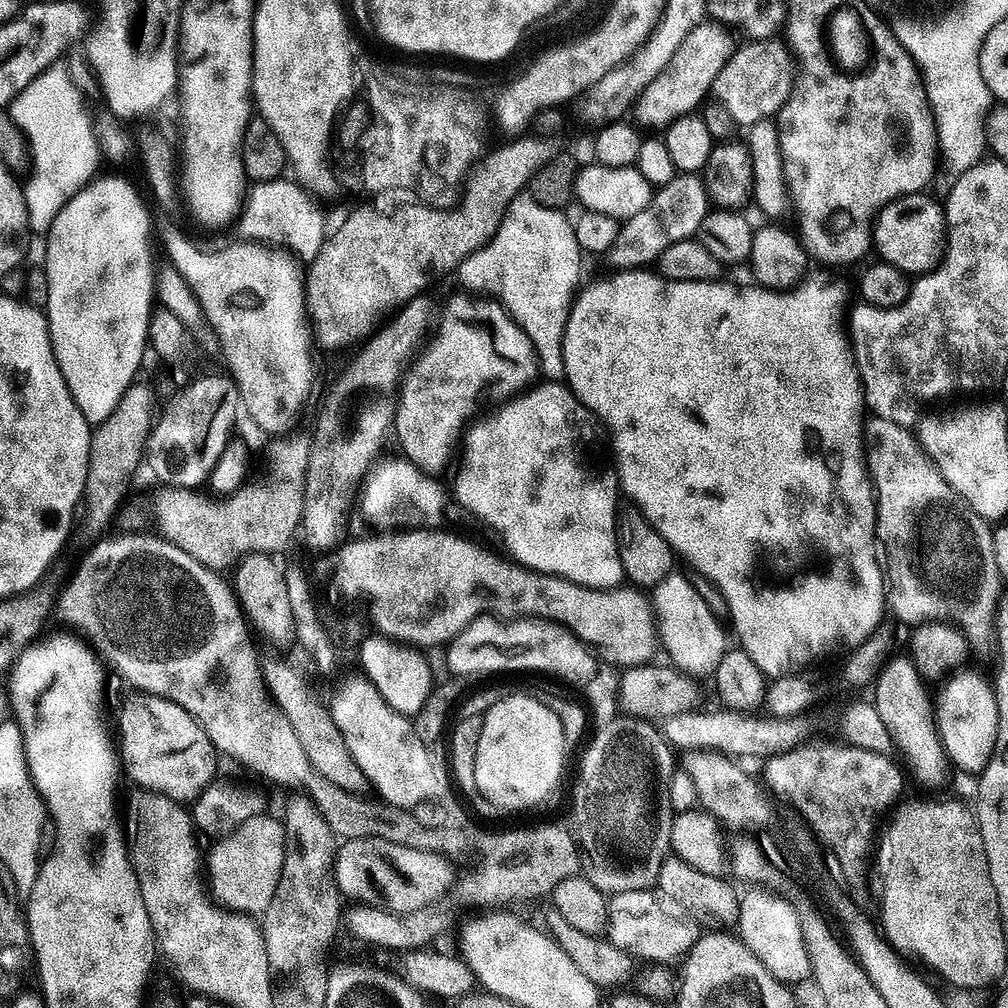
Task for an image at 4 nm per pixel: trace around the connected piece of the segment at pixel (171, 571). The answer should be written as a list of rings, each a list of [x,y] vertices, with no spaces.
[[[120,534],[116,536],[110,536],[106,540],[105,538],[100,538],[95,541],[87,549],[88,552],[84,556],[84,561],[81,562],[80,565],[76,568],[76,573],[72,576],[72,581],[69,582],[68,585],[63,585],[63,588],[59,591],[58,599],[55,603],[55,611],[59,614],[62,619],[65,620],[66,623],[69,624],[69,629],[75,630],[77,633],[83,634],[87,641],[95,648],[95,651],[99,653],[101,657],[107,662],[107,665],[111,668],[116,668],[117,672],[130,684],[133,684],[134,687],[137,688],[140,694],[147,694],[150,696],[157,696],[160,699],[168,699],[170,702],[177,703],[178,706],[182,706],[183,710],[186,710],[186,713],[190,714],[197,720],[198,726],[205,731],[206,737],[210,738],[210,742],[213,743],[213,746],[219,752],[221,757],[226,758],[229,756],[232,760],[237,760],[238,763],[241,764],[244,768],[249,768],[252,772],[257,772],[260,776],[265,776],[268,780],[273,780],[276,784],[285,784],[288,787],[288,790],[297,789],[300,785],[300,780],[312,780],[312,776],[308,776],[311,770],[313,770],[311,766],[311,762],[307,760],[307,756],[304,750],[302,750],[302,746],[299,745],[298,737],[294,734],[294,729],[290,726],[290,721],[287,718],[286,714],[282,712],[279,706],[275,703],[272,699],[271,694],[268,692],[268,686],[263,678],[263,670],[261,668],[262,660],[261,657],[256,657],[256,648],[252,645],[252,636],[253,633],[250,631],[250,625],[245,617],[243,608],[240,607],[239,600],[236,599],[236,594],[231,583],[228,584],[226,581],[223,580],[225,578],[219,571],[212,571],[208,569],[206,566],[202,564],[202,562],[196,561],[194,558],[190,556],[190,554],[186,554],[185,550],[180,550],[178,546],[172,545],[168,540],[161,539],[159,535],[152,534],[152,536],[142,536],[143,534]]]

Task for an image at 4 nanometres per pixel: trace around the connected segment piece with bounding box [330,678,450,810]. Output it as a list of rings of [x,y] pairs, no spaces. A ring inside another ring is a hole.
[[[359,679],[333,694],[330,711],[350,754],[362,768],[369,785],[376,787],[376,796],[386,805],[407,810],[418,806],[418,802],[440,800],[450,787],[450,780],[436,769],[428,753],[429,745],[418,738],[415,723],[394,711],[368,679]]]

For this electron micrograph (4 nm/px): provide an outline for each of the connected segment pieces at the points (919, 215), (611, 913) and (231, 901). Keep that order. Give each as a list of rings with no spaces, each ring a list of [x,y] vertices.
[[[924,192],[899,196],[880,211],[872,229],[875,251],[880,251],[879,259],[885,264],[898,266],[898,270],[907,272],[912,278],[923,276],[926,272],[935,272],[944,258],[946,247],[943,207],[935,199],[927,200],[926,197]]]
[[[630,890],[629,893],[613,895],[608,900],[607,937],[614,946],[618,946],[618,950],[637,961],[653,960],[656,964],[668,964],[676,959],[679,961],[688,955],[688,951],[700,939],[702,928],[697,921],[667,910],[672,911],[652,890]]]
[[[255,816],[242,822],[242,826],[238,826],[219,841],[220,848],[214,849],[212,857],[209,860],[207,857],[206,860],[206,872],[210,877],[213,893],[227,907],[245,914],[263,914],[268,909],[268,901],[278,886],[282,870],[284,826],[279,819],[268,819]]]

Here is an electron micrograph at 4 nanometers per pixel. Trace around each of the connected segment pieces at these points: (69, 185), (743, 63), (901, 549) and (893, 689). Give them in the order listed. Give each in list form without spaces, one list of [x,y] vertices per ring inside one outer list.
[[[57,62],[45,69],[40,76],[34,78],[25,89],[14,99],[14,119],[16,125],[24,132],[28,138],[28,144],[32,154],[30,166],[32,178],[28,184],[23,185],[24,201],[28,211],[28,226],[33,233],[40,232],[46,234],[58,218],[58,210],[66,206],[66,202],[71,196],[76,196],[88,183],[97,175],[96,167],[102,164],[102,155],[100,153],[99,143],[93,132],[94,120],[84,109],[85,97],[76,88],[72,81],[69,69],[63,63]]]
[[[749,39],[744,43],[737,47],[730,62],[722,66],[712,84],[715,103],[726,109],[737,126],[750,126],[759,120],[775,117],[788,100],[794,83],[794,60],[783,39]]]
[[[869,415],[864,421],[864,446],[866,449],[866,463],[868,474],[872,478],[876,490],[876,538],[879,547],[882,549],[882,567],[886,573],[886,604],[887,607],[906,624],[915,626],[925,622],[947,622],[959,628],[965,639],[968,640],[968,647],[973,653],[993,651],[994,633],[996,631],[996,609],[1000,606],[1002,595],[1002,581],[998,562],[994,562],[994,531],[989,521],[983,520],[975,510],[969,508],[961,500],[960,495],[952,489],[942,478],[942,474],[936,469],[933,462],[924,451],[913,433],[905,425],[898,422],[890,422],[881,416]]]
[[[893,655],[885,664],[880,675],[874,681],[876,697],[874,703],[878,710],[878,718],[886,722],[886,730],[890,734],[897,753],[904,755],[903,763],[908,763],[907,771],[924,788],[940,788],[948,780],[950,761],[944,753],[940,736],[936,733],[936,713],[934,700],[926,689],[926,682],[921,679],[916,668],[907,655]]]

